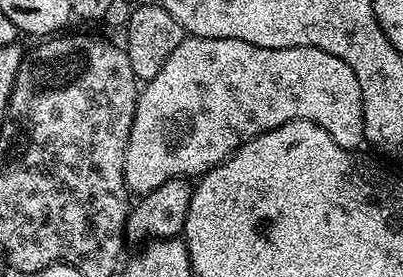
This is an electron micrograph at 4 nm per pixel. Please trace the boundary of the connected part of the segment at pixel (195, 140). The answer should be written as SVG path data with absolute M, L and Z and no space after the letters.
M184 37L183 42L177 44L177 48L173 48L173 56L169 56L169 60L165 60L161 72L157 72L157 76L153 76L153 80L149 80L139 91L139 99L135 105L135 115L133 116L133 128L129 132L129 144L125 148L125 168L123 169L125 185L132 195L142 196L153 192L153 188L157 188L174 178L192 176L191 174L202 176L208 170L212 170L213 167L219 165L220 162L227 161L233 151L242 146L248 138L256 138L258 134L269 132L281 124L293 121L295 118L308 118L313 124L325 128L325 132L329 132L333 136L333 140L337 140L337 144L341 144L341 148L358 151L359 145L364 145L365 142L363 136L363 101L361 100L359 81L353 72L353 68L349 68L349 64L345 64L345 60L341 60L321 48L313 48L312 46L257 48L257 44L245 44L245 40Z

